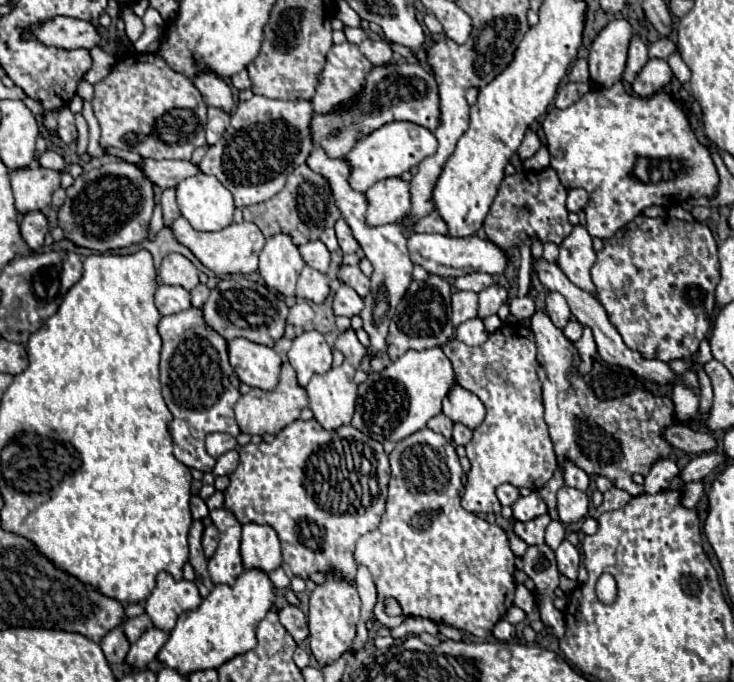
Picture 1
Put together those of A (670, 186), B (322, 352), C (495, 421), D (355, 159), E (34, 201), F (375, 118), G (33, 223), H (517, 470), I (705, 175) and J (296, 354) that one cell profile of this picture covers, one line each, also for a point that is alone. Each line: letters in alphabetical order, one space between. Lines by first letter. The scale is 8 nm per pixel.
A I
B J
C H
D
E
F
G

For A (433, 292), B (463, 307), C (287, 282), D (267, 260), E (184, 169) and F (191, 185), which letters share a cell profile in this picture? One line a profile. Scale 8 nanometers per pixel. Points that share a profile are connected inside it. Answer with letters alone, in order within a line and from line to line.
A
B
C D
E
F

